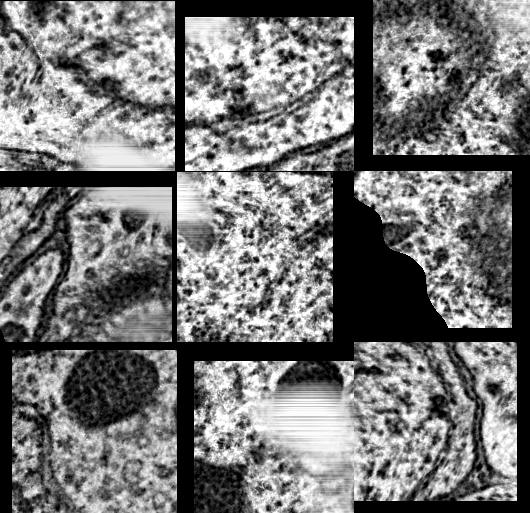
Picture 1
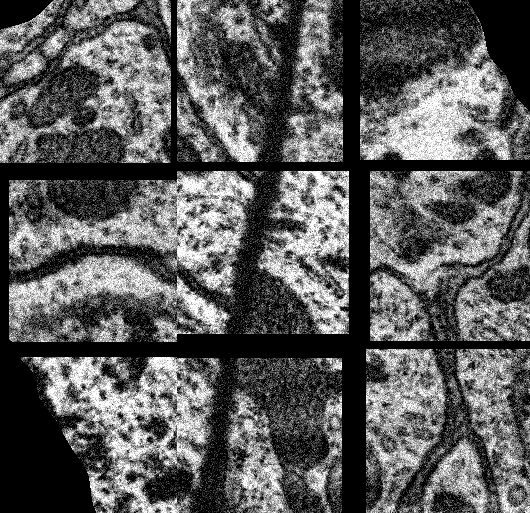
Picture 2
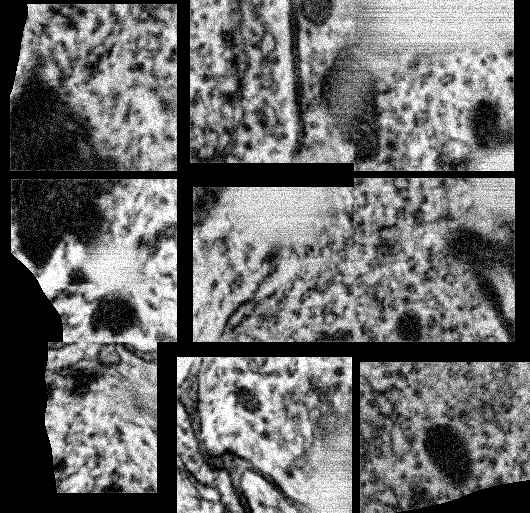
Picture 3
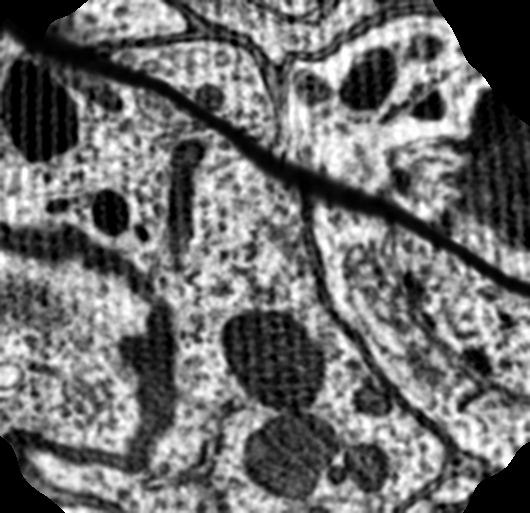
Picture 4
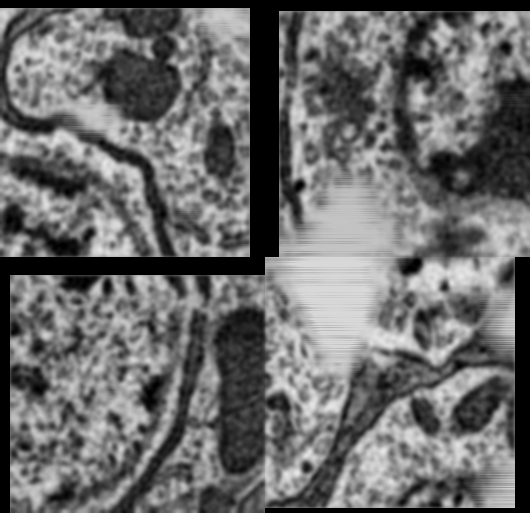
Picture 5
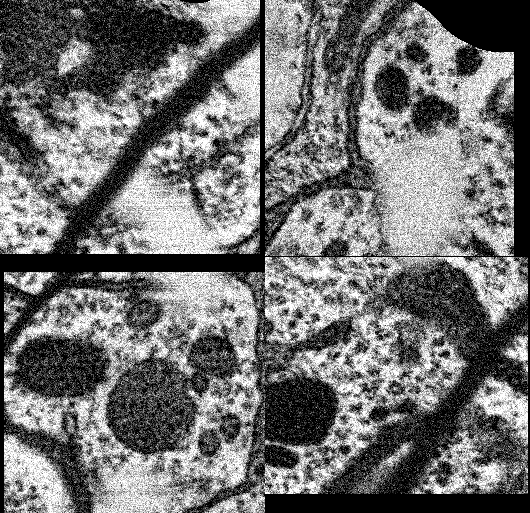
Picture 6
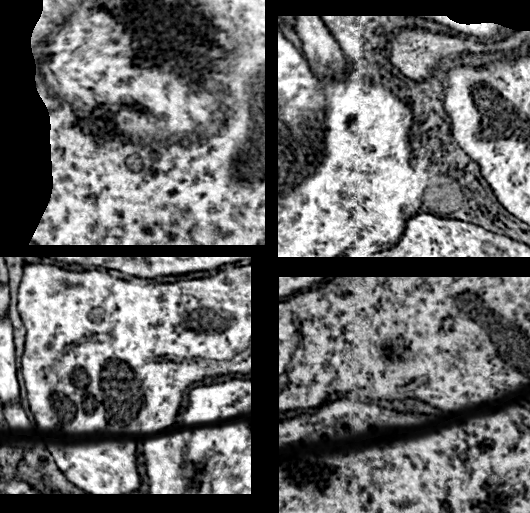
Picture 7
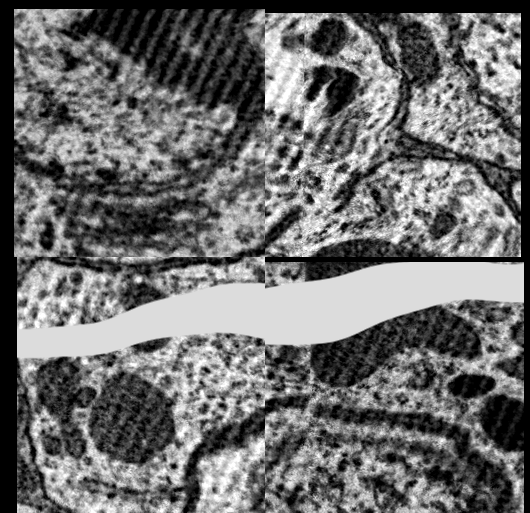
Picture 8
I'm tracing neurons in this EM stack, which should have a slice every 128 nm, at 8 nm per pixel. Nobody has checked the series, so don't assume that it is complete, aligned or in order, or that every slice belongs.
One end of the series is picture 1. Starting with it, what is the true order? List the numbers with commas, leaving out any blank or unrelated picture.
1, 3, 4, 6, 8, 2, 5, 7

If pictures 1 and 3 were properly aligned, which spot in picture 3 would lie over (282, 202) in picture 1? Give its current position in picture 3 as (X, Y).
(307, 249)

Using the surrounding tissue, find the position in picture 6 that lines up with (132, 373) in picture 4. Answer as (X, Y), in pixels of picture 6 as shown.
(508, 440)

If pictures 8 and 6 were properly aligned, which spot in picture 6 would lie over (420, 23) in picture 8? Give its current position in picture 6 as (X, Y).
(333, 51)

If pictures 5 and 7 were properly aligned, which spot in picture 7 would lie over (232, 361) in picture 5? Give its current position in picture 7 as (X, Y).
(413, 368)

